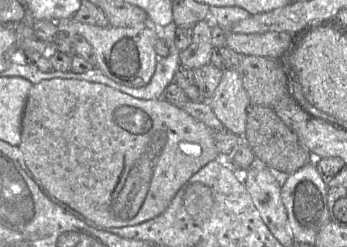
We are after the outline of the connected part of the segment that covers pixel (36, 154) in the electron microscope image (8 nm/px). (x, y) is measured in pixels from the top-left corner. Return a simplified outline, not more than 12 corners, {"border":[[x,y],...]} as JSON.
{"border":[[33,84],[19,148],[97,228],[162,214],[220,157],[164,99]]}

